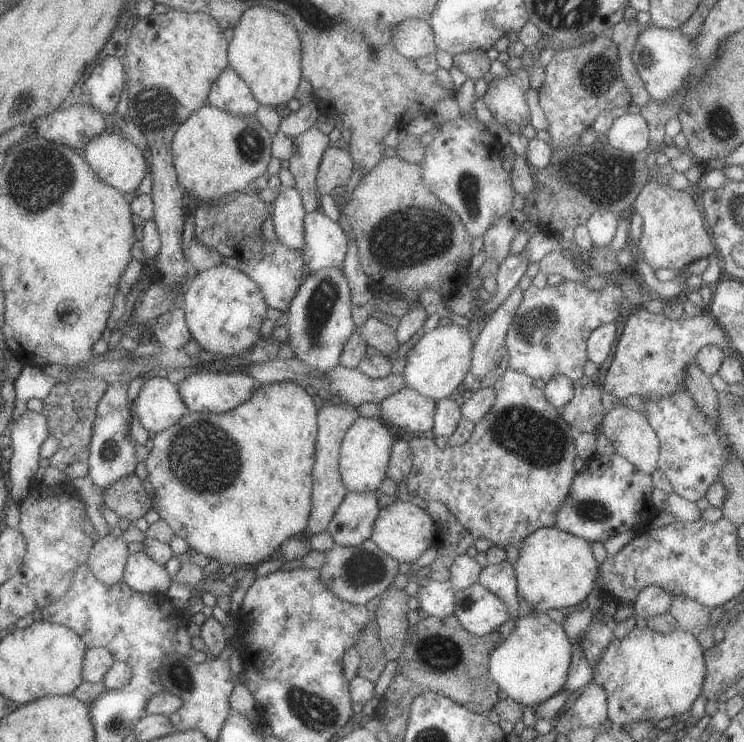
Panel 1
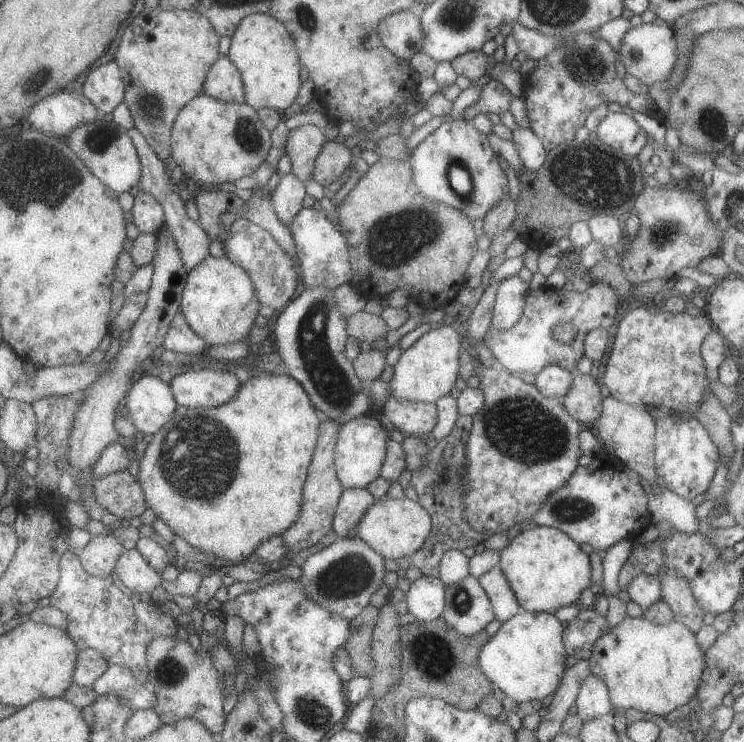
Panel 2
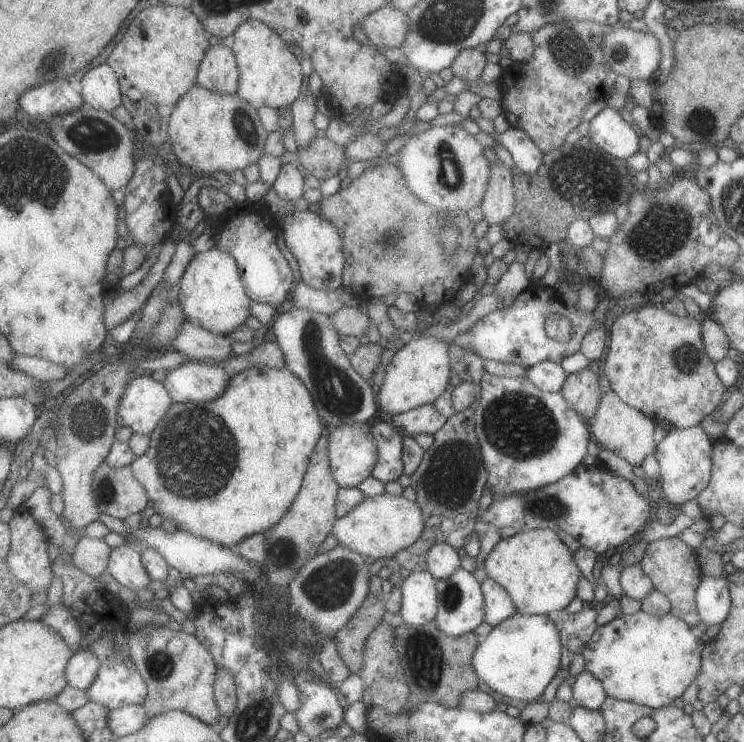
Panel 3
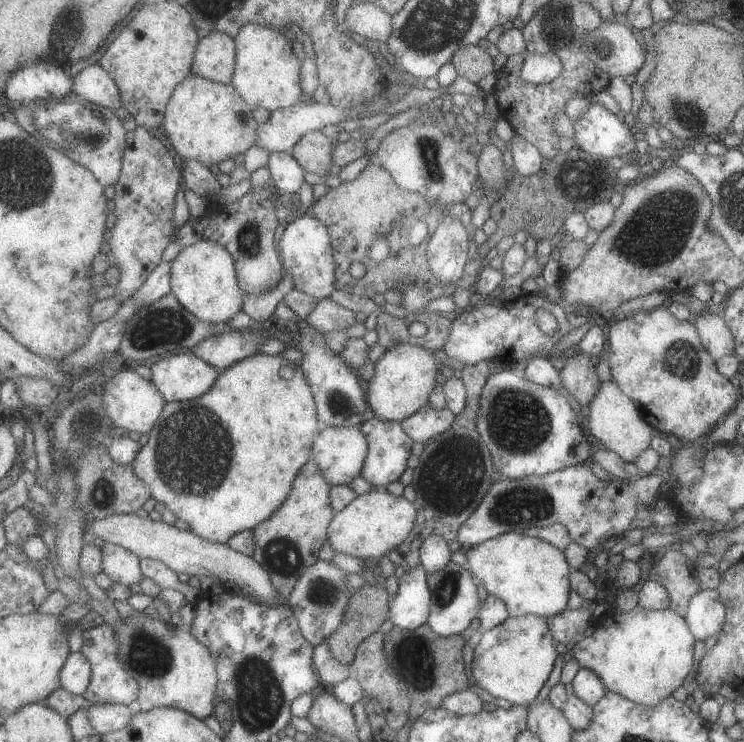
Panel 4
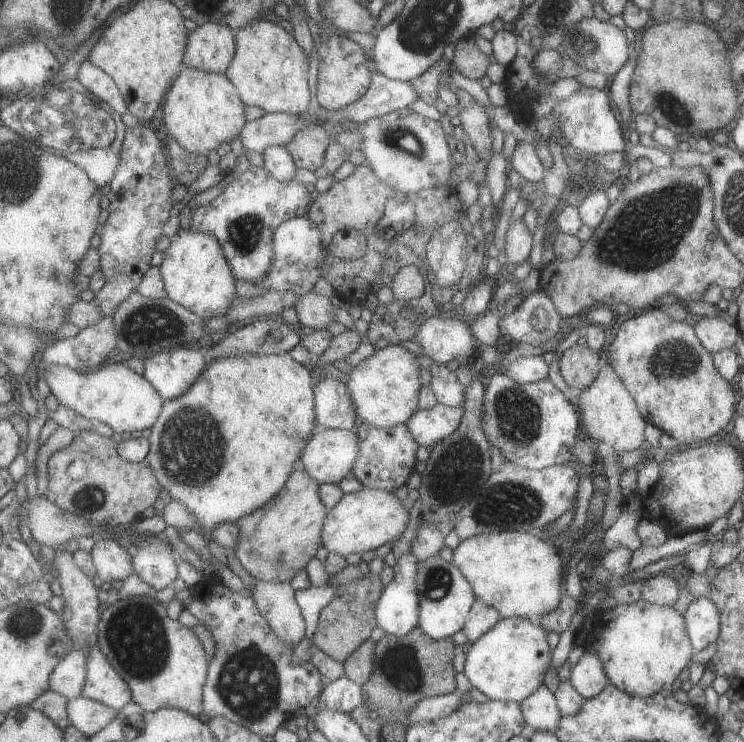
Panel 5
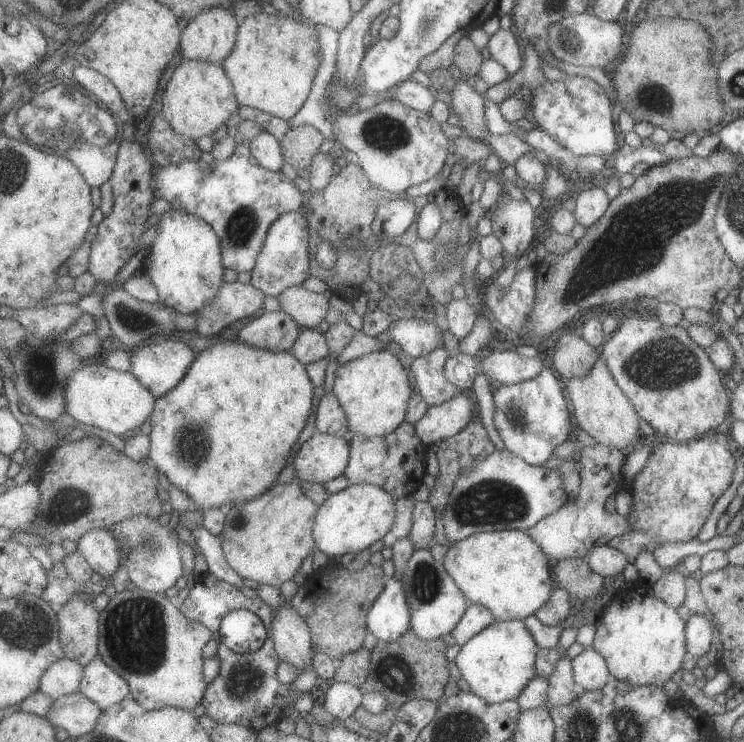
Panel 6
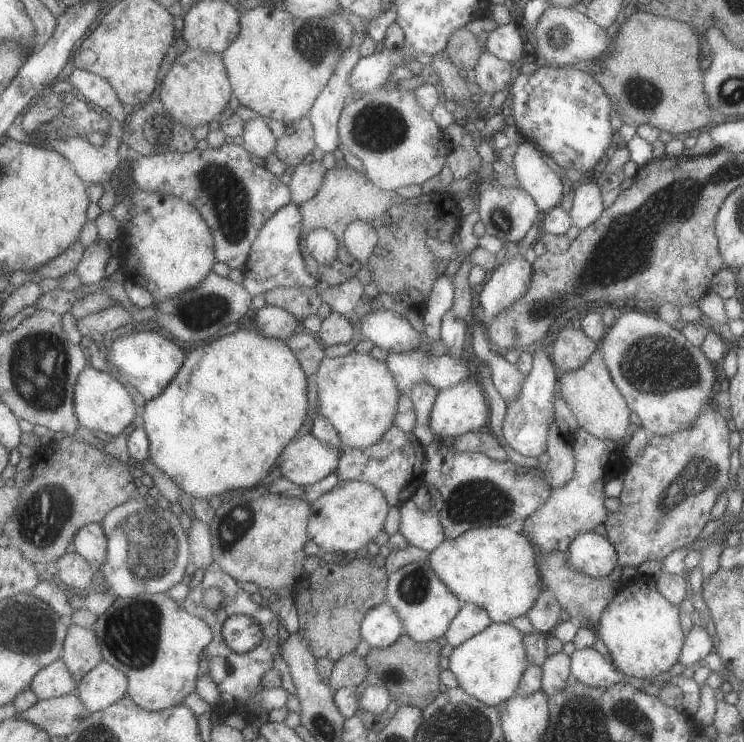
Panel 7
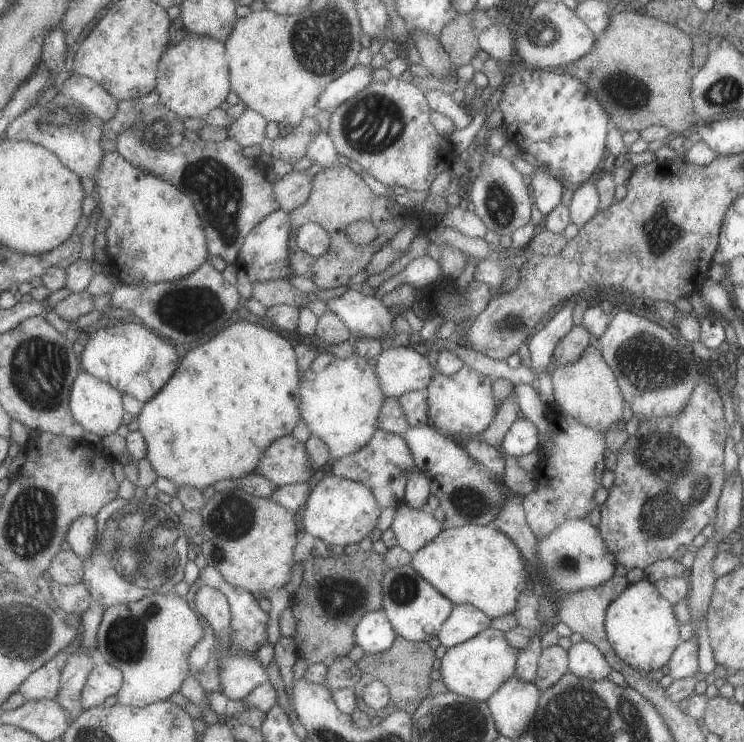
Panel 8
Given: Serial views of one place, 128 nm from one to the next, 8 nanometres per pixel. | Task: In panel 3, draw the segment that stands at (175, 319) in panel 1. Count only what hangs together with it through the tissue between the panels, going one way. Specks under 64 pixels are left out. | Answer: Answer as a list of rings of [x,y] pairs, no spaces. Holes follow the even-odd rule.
[[[187,320],[179,334],[181,336],[173,340],[172,349],[192,360],[203,361],[211,358],[215,362],[225,362],[235,355],[231,349],[233,340],[229,336],[210,332],[190,320]]]

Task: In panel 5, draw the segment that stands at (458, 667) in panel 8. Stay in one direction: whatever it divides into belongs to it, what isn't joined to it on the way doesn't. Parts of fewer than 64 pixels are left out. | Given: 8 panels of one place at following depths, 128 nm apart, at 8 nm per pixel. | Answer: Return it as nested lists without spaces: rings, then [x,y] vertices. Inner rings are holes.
[[[521,617],[499,619],[476,640],[466,654],[464,673],[491,700],[520,703],[544,684],[551,650],[546,630],[534,620]]]

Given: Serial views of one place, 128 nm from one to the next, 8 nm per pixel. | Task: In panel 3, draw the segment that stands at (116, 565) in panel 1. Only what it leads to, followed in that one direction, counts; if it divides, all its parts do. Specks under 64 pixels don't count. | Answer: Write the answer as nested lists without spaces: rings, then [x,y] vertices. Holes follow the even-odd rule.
[[[84,534],[73,549],[73,562],[89,576],[101,576],[108,571],[111,550],[105,540]]]

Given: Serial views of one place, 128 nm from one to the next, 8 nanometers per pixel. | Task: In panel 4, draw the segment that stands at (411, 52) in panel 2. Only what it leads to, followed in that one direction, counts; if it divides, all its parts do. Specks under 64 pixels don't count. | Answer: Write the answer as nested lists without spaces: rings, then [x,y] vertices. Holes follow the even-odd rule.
[[[366,1],[350,7],[347,14],[340,16],[340,21],[347,29],[383,44],[394,34],[394,16],[376,2]]]

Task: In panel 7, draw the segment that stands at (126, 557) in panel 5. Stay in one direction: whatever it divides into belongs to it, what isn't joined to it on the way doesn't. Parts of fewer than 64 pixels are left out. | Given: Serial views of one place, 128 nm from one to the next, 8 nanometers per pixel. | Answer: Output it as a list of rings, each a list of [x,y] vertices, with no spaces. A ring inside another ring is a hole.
[[[101,523],[83,527],[74,540],[76,552],[84,556],[95,570],[107,562],[109,543],[110,540]]]

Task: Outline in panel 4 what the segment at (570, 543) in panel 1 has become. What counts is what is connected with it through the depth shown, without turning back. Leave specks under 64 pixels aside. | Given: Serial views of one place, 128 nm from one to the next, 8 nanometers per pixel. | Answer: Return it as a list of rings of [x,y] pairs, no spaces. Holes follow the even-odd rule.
[[[503,533],[483,541],[481,546],[467,554],[469,571],[476,582],[483,585],[487,594],[500,598],[509,617],[532,614],[545,619],[566,608],[567,597],[572,590],[568,577],[570,567],[563,551],[551,543],[521,533]]]

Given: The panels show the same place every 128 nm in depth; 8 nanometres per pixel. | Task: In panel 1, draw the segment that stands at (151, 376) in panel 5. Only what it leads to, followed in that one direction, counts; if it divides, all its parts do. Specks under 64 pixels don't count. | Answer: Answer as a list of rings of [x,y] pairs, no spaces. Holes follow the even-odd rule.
[[[235,371],[219,374],[213,372],[193,373],[179,385],[179,388],[191,412],[223,414],[233,411],[234,408],[251,400],[254,392],[260,386],[261,384],[259,384],[254,376],[251,376],[251,373],[247,371]]]

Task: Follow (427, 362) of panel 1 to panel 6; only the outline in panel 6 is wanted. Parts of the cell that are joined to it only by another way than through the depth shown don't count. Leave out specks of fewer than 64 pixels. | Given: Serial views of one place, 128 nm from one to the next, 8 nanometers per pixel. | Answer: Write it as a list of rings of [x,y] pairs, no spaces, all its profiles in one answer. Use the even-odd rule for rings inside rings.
[[[372,351],[362,357],[353,359],[345,364],[339,365],[335,371],[335,380],[332,386],[333,392],[339,397],[345,409],[351,434],[359,433],[367,438],[382,437],[390,435],[407,420],[409,403],[417,390],[413,387],[411,371],[405,370],[401,360],[390,351]]]

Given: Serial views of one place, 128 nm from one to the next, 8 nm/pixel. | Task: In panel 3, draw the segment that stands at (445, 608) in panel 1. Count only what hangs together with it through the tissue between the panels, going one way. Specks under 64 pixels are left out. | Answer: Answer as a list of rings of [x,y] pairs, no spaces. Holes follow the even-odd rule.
[[[429,571],[411,573],[401,584],[400,614],[406,625],[420,627],[436,621],[439,607],[438,579]]]

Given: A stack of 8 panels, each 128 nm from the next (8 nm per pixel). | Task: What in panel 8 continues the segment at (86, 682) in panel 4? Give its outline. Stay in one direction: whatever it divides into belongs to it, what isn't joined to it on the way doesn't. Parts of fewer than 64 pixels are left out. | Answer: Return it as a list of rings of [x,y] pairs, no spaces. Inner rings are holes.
[[[71,649],[61,651],[22,684],[20,691],[29,702],[58,698],[62,685],[62,672],[66,667],[70,653]]]

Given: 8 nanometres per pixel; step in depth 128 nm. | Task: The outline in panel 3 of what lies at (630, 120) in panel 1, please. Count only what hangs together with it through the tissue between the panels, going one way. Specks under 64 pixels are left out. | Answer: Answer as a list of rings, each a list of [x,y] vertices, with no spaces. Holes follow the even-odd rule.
[[[603,108],[582,126],[582,132],[595,148],[613,158],[627,159],[639,149],[639,131],[624,122],[613,108]]]

